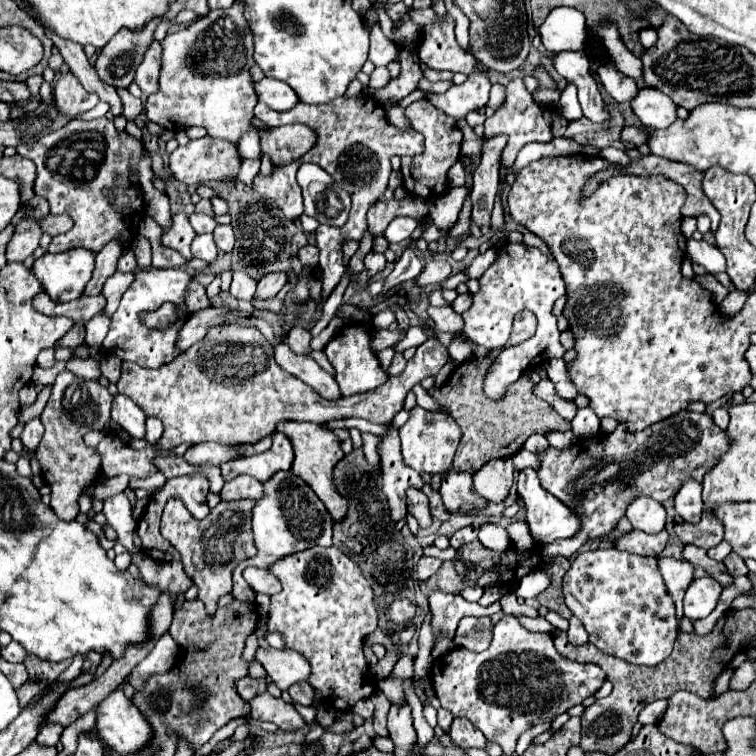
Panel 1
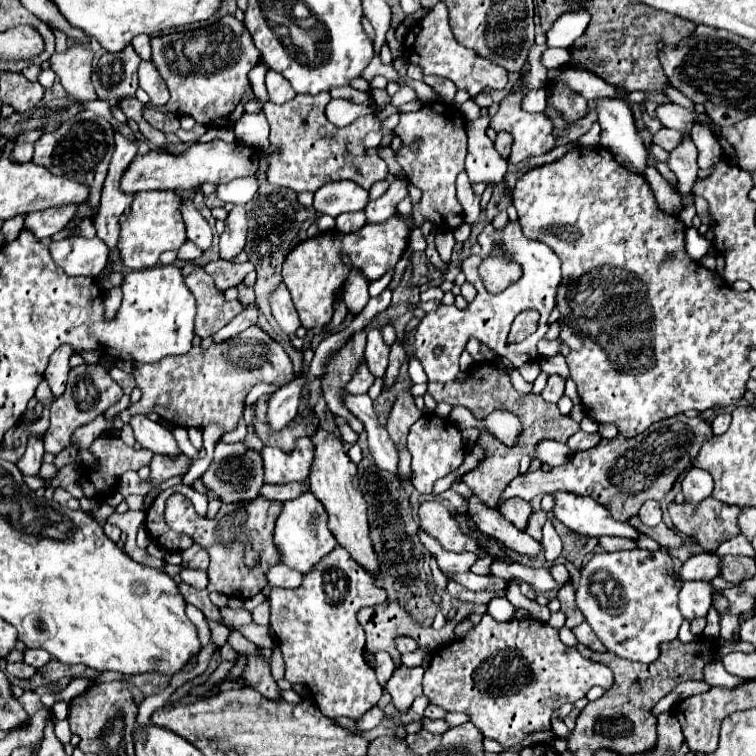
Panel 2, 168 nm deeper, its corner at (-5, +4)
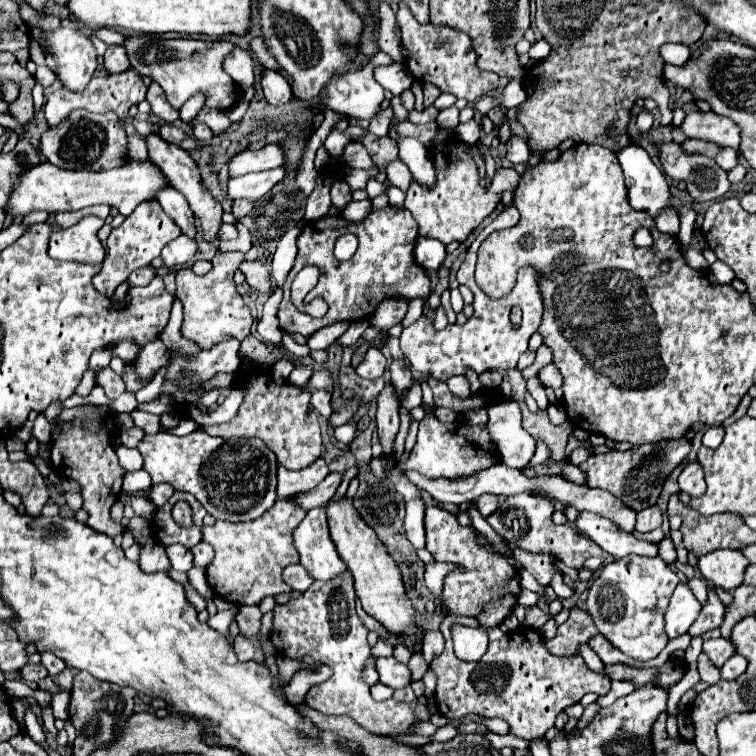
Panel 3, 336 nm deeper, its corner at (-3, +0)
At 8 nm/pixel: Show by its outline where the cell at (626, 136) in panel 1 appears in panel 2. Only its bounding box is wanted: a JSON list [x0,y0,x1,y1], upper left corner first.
[653,128,681,152]

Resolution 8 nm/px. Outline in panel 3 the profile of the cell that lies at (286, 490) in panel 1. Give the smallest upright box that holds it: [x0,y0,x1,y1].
[293,508,347,580]

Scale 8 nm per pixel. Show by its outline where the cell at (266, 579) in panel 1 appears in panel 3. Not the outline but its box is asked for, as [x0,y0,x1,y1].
[283,564,313,592]

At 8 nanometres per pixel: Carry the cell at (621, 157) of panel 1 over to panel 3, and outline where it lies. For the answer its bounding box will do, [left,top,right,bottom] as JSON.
[655,210,679,236]

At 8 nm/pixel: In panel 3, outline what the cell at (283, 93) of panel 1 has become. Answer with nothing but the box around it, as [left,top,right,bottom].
[261,70,293,106]

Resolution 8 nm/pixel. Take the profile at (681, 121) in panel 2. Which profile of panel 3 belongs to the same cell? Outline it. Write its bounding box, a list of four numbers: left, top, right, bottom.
[681,110,739,150]

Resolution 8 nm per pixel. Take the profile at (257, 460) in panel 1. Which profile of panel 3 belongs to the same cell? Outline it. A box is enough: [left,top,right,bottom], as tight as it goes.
[277,458,329,498]

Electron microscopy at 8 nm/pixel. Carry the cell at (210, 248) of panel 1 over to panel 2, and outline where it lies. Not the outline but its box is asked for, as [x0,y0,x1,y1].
[183,200,213,250]

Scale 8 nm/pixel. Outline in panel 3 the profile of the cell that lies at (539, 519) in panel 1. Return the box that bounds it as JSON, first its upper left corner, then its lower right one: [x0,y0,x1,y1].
[575,512,659,560]

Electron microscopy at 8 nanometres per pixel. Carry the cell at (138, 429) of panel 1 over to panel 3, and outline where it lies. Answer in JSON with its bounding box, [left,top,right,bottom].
[137,430,277,522]

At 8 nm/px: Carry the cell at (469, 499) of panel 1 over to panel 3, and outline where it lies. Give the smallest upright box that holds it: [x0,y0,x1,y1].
[509,544,557,586]

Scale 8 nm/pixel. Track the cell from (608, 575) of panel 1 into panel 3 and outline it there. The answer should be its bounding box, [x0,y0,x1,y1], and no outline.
[587,556,677,662]

